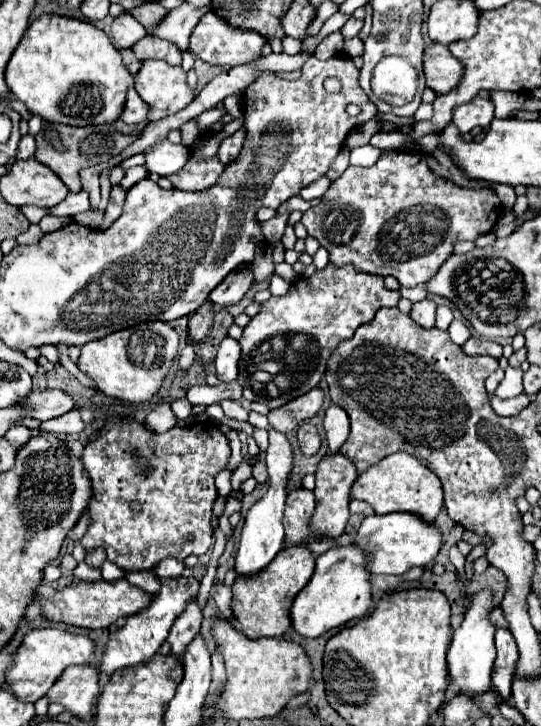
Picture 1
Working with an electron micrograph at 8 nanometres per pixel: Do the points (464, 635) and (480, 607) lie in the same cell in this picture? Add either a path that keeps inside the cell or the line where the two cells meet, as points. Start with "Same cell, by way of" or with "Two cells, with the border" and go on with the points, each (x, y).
Same cell, by way of (470, 621)

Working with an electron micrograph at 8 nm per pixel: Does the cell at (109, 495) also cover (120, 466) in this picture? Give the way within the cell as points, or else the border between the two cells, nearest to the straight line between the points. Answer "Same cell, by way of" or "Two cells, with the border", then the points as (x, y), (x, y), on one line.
Same cell, by way of (112, 482)

